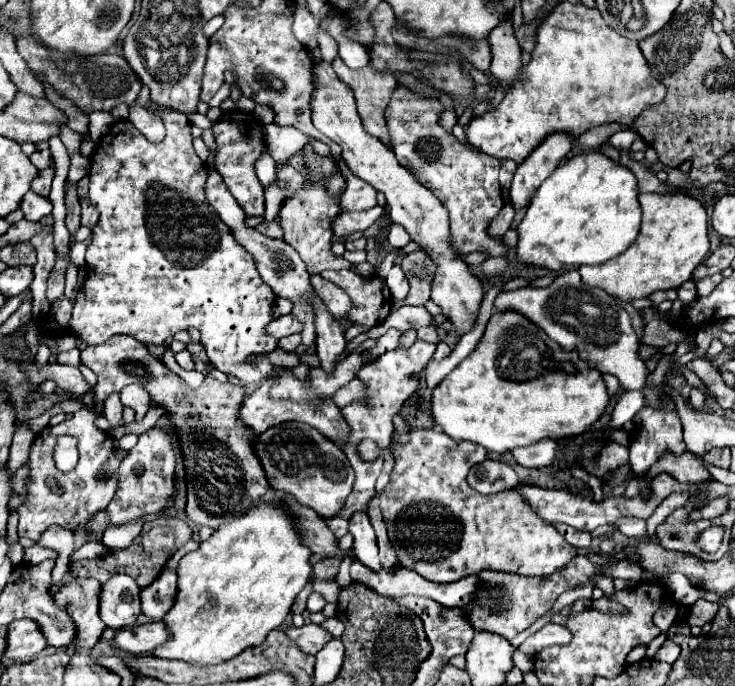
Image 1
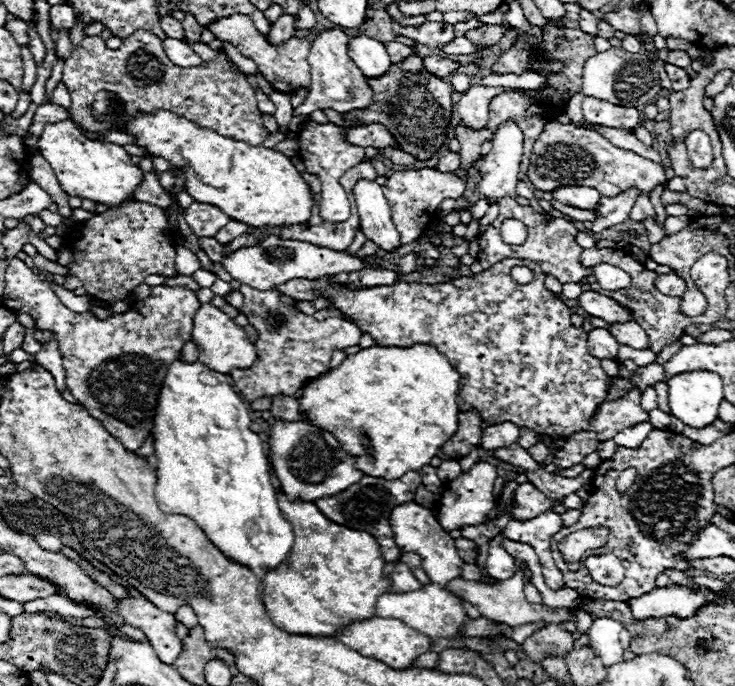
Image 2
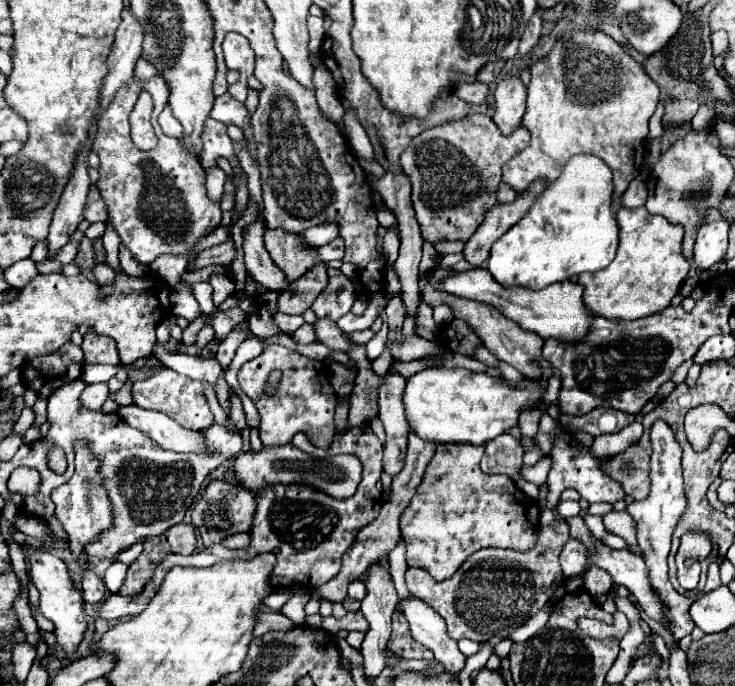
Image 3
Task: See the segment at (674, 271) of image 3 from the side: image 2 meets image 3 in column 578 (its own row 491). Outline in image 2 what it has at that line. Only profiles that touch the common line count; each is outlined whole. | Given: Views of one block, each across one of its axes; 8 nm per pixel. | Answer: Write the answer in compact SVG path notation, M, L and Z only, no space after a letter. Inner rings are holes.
M282 490L276 492L276 498L280 512L292 524L294 544L288 558L278 568L264 570L262 576L262 602L272 622L294 634L330 636L334 630L348 626L352 620L372 618L376 598L390 590L390 578L382 578L384 560L380 556L378 542L368 532L350 530L328 520L314 502L290 502Z

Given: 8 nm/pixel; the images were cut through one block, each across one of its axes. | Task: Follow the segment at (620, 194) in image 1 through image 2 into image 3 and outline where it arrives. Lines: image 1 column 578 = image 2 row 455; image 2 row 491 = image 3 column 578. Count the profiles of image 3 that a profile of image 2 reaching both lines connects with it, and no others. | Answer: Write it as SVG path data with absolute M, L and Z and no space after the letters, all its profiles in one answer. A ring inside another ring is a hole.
M592 154L572 156L564 166L560 178L546 186L546 190L536 198L530 212L514 224L500 240L494 242L488 270L496 282L502 286L522 284L532 290L542 290L548 284L568 280L582 272L598 272L606 268L618 250L618 222L612 212L612 172L604 160Z

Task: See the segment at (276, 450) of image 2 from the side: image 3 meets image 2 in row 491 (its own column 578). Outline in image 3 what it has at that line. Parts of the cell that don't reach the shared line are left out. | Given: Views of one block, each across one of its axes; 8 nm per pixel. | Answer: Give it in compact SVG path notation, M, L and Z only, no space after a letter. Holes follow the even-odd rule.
M474 268L468 272L458 272L450 278L446 278L440 284L442 290L460 296L470 298L478 302L492 304L498 312L502 312L506 318L520 324L520 328L526 328L530 332L536 332L540 338L556 338L564 342L580 342L592 326L592 320L596 318L582 300L584 286L572 280L564 280L560 284L550 284L544 290L528 290L528 288L504 288L502 284L496 284L492 274L486 268Z

